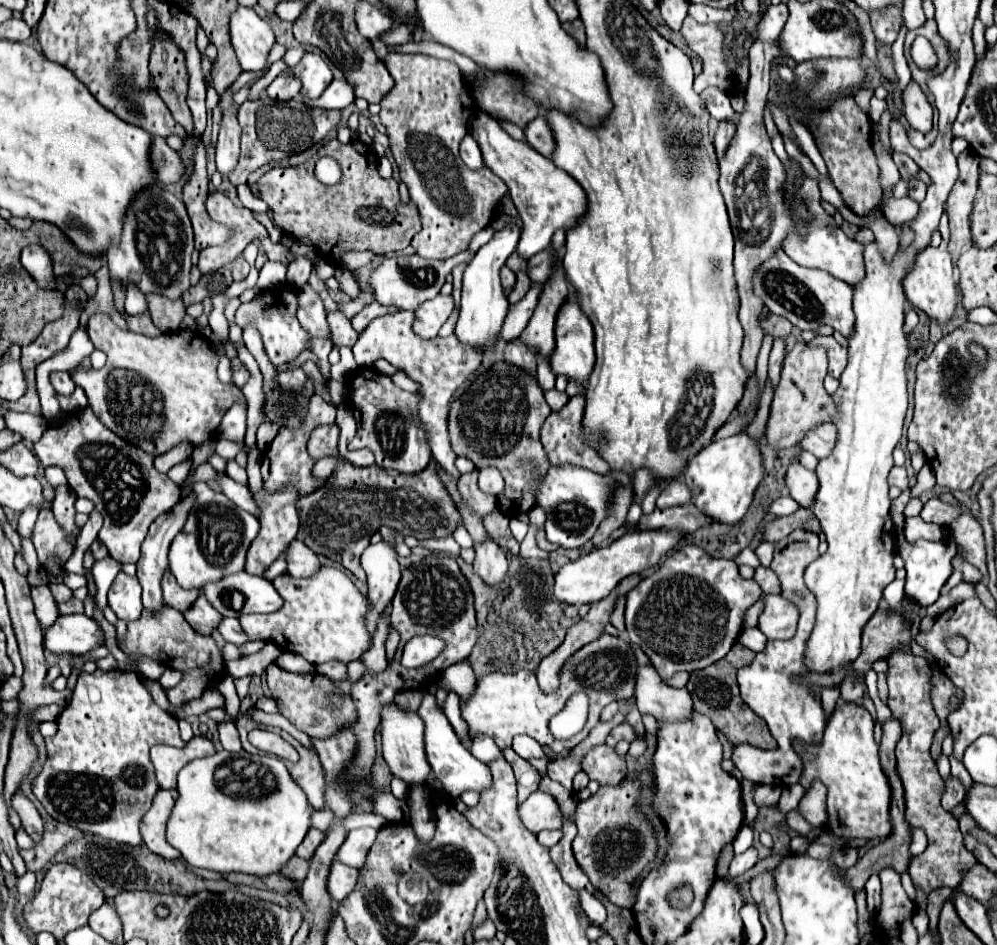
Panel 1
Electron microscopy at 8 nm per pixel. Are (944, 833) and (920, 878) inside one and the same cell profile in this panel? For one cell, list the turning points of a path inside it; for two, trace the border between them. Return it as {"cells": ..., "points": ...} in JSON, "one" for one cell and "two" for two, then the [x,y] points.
{"cells":"one","points":[[934,854]]}

